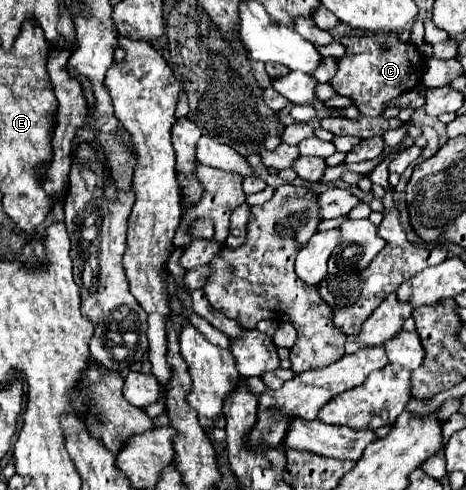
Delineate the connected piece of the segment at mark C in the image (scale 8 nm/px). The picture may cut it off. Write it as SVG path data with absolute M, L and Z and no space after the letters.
M397 34L347 36L341 40L341 44L347 48L347 52L343 58L339 58L339 70L331 80L331 86L341 96L351 98L355 106L361 110L363 118L367 120L321 120L321 128L331 130L337 136L371 138L371 136L383 136L387 130L403 126L403 122L399 122L397 118L391 118L391 120L383 118L381 116L383 106L421 82L427 70L425 58L411 44L399 42Z

